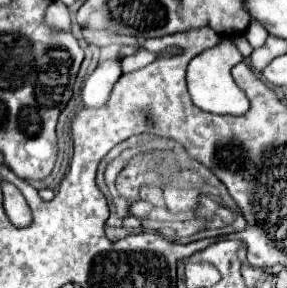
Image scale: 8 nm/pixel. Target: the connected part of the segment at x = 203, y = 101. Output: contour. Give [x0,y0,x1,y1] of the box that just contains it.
[187,38,249,116]

